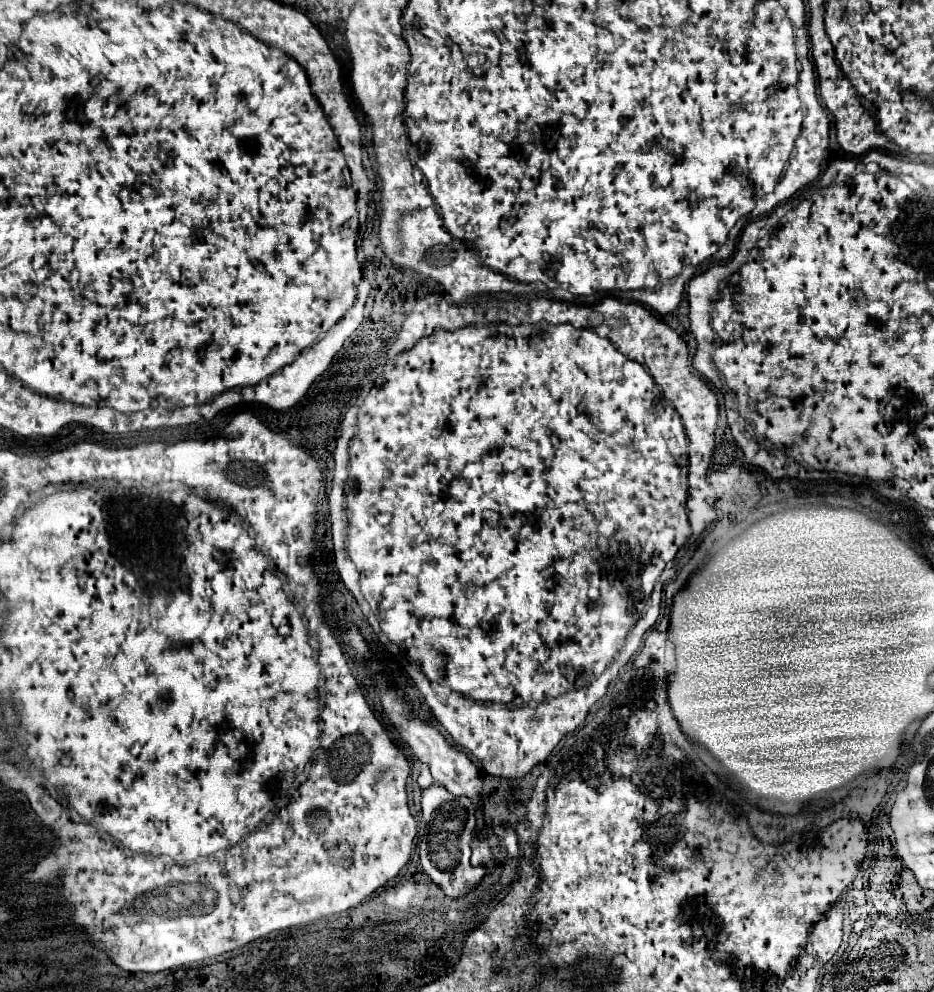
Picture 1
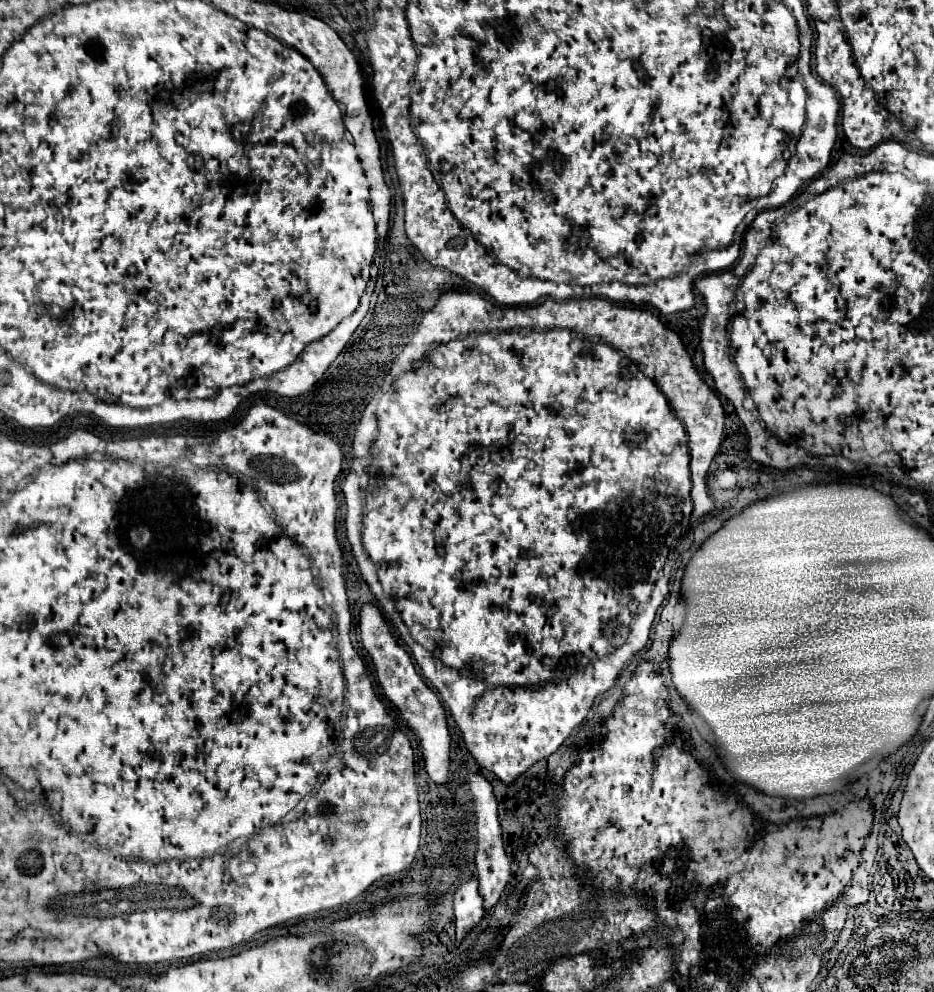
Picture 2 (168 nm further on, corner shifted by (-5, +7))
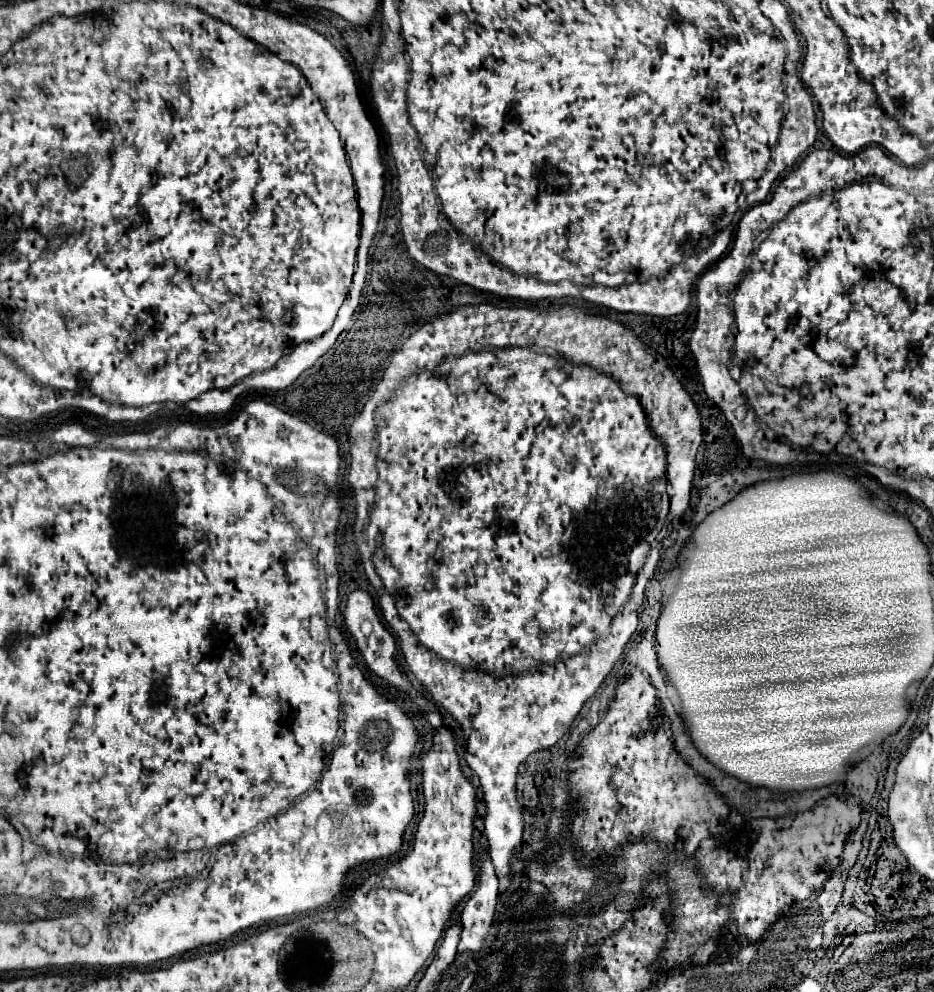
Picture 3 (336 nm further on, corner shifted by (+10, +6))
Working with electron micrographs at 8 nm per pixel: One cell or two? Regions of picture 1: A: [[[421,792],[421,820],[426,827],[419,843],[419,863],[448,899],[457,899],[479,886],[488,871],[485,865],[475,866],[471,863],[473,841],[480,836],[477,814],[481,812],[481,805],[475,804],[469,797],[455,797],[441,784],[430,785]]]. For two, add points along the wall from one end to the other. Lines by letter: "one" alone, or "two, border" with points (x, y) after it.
A: one

